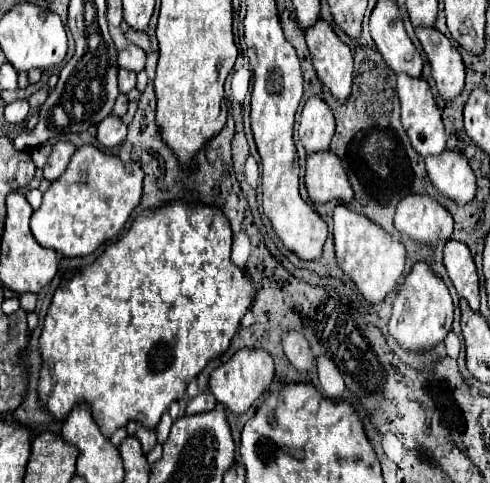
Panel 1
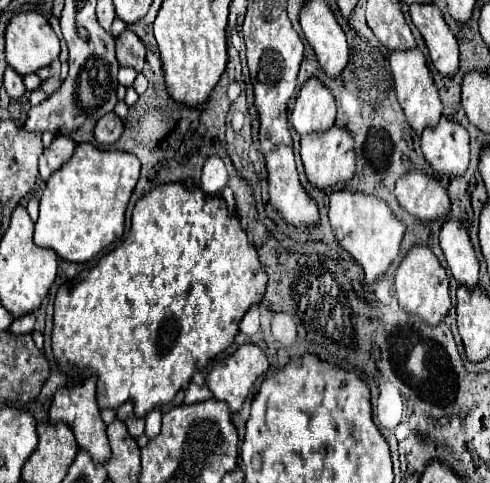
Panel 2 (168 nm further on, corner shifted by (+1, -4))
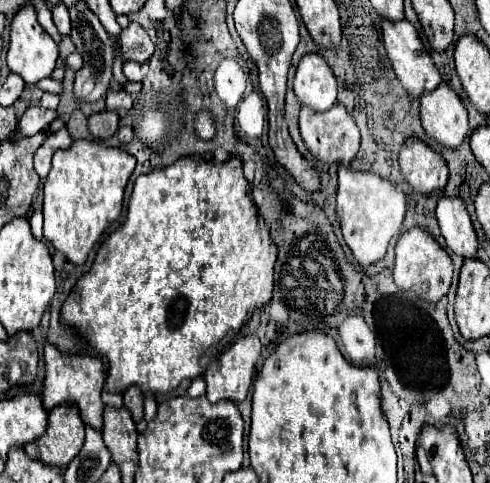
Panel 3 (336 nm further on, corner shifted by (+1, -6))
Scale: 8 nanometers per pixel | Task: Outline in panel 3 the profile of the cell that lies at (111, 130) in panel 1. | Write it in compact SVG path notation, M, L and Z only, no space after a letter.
M99 112L99 114L93 114L89 118L89 130L95 138L99 140L105 140L105 138L111 138L113 134L117 134L119 130L119 116L117 112Z

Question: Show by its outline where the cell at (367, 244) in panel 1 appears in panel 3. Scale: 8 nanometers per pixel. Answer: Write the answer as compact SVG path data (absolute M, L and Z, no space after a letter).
M339 166L337 220L355 260L359 266L367 268L385 256L391 238L399 234L405 220L405 194L377 174L365 174Z

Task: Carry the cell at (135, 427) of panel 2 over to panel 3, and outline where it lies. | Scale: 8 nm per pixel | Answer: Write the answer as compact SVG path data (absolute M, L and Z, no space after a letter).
M131 386L123 392L123 404L127 406L127 410L131 412L133 420L135 422L141 422L143 420L143 394L139 388Z

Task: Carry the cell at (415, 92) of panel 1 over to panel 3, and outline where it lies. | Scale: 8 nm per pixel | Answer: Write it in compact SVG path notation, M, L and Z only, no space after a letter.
M383 20L383 44L385 44L385 50L387 50L387 56L393 64L393 70L403 86L405 92L409 92L409 96L415 100L415 98L421 98L425 92L433 92L435 86L441 84L441 74L439 70L435 68L431 56L427 54L417 30L407 22L407 20L401 20L401 22L389 22L389 20Z

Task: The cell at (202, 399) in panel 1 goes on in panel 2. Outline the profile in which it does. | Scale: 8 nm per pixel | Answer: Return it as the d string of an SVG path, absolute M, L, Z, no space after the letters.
M195 382L189 384L189 388L185 390L185 402L205 402L207 398L213 398L211 390L207 386L197 386Z

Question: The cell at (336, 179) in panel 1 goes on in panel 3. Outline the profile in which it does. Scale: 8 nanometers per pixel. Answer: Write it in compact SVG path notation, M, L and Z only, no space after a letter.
M335 104L329 112L321 112L321 114L315 114L309 108L303 108L299 114L299 134L305 146L309 148L311 156L321 164L329 164L329 166L347 164L349 166L351 160L359 152L359 128L355 120L351 118L351 114L341 104Z

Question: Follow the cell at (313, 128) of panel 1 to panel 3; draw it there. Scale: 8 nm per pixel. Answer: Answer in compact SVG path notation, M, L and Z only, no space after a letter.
M309 54L299 62L293 84L299 104L313 112L327 112L337 102L335 76L319 54Z

